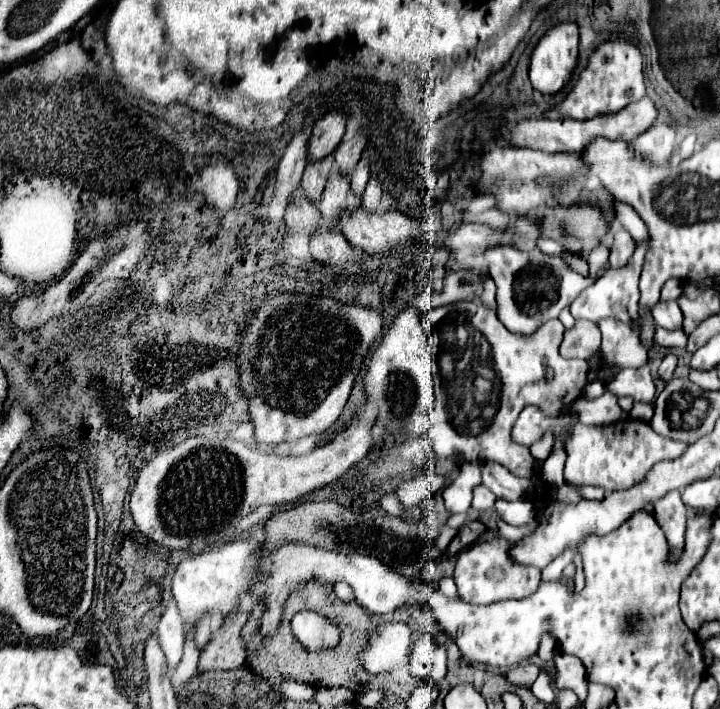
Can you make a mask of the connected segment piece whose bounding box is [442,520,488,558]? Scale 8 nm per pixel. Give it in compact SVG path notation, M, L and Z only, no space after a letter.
M480 520L466 522L466 524L460 528L458 536L456 536L456 538L452 540L452 544L448 546L446 554L442 554L442 558L450 558L450 556L458 554L458 552L460 552L460 550L464 550L466 546L470 546L472 542L476 542L478 538L482 538L486 532L488 532L488 526L486 526L486 524L482 524Z

